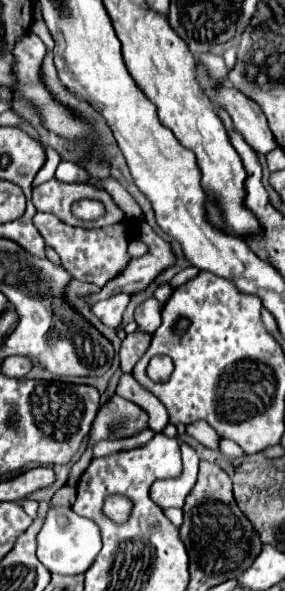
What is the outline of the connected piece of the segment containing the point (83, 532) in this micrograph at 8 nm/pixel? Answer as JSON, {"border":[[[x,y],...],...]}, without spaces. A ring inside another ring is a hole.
{"border":[[[50,507],[44,519],[44,525],[38,533],[38,559],[52,573],[76,575],[88,571],[98,551],[102,549],[100,529],[94,521],[80,517],[72,511],[72,507]]]}

